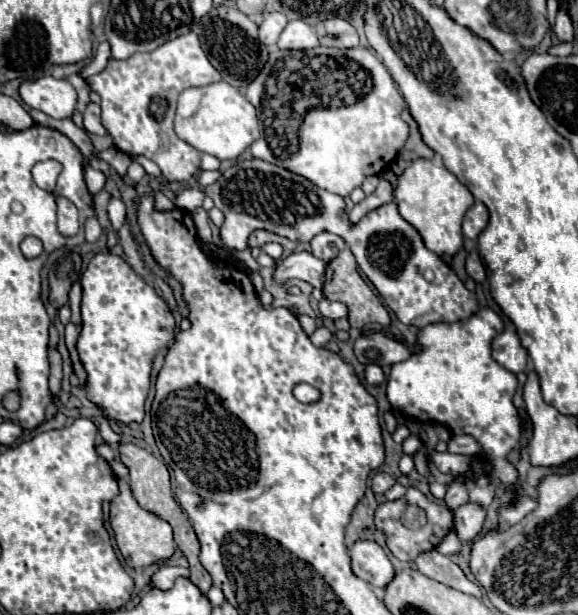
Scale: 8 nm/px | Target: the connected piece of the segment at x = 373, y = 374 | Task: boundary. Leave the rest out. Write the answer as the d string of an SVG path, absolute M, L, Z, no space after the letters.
M372 364L372 366L366 366L366 380L368 380L368 384L380 384L386 380L386 376L380 366Z

